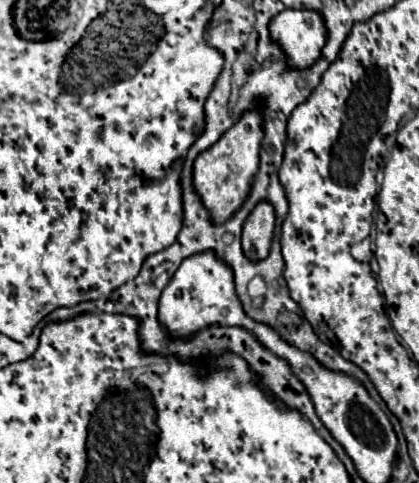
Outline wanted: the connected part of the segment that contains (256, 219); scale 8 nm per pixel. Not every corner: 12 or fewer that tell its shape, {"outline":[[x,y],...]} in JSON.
{"outline":[[258,202],[244,222],[242,248],[250,260],[268,256],[274,206]]}

